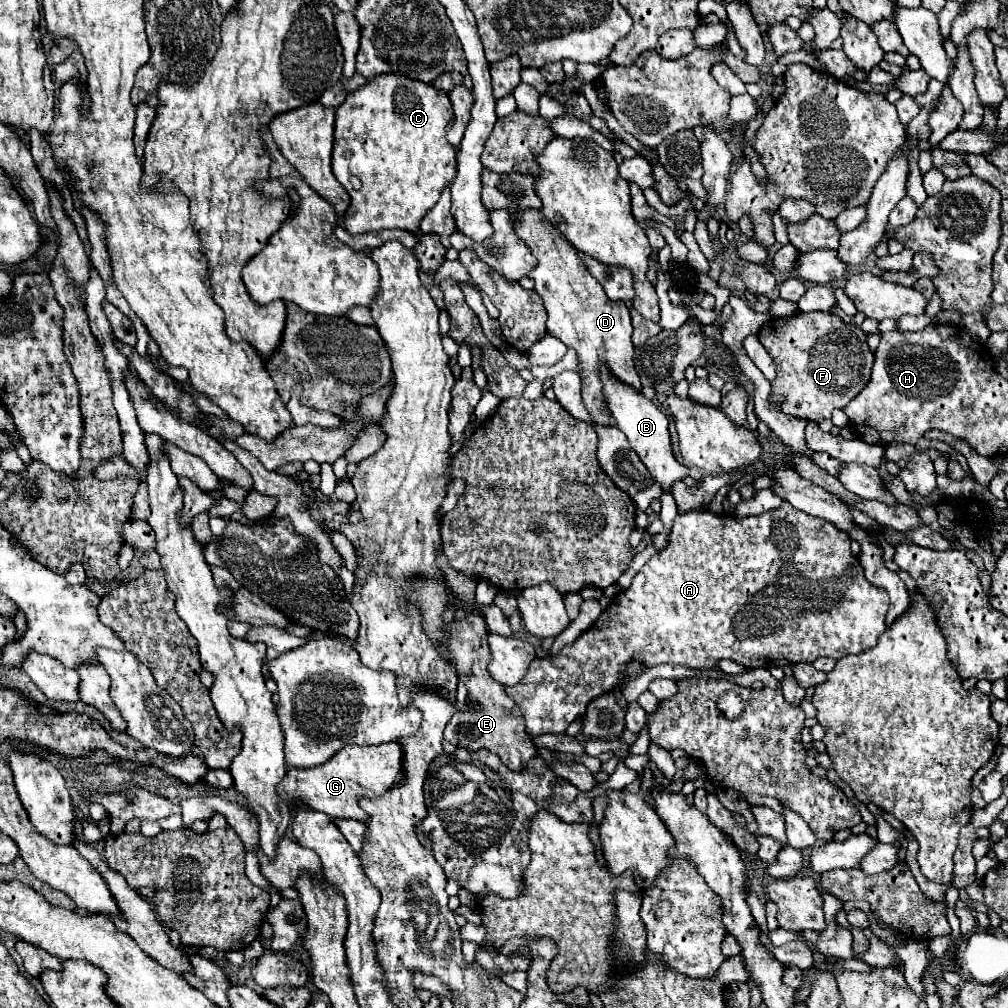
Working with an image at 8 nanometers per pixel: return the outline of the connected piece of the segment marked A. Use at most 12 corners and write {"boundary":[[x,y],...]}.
{"boundary":[[796,511],[676,515],[596,623],[508,687],[564,733],[632,659],[878,643],[888,593]]}

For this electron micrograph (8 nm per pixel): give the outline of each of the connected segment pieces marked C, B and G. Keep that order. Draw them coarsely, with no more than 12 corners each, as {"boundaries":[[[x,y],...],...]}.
{"boundaries":[[[404,75],[336,109],[348,233],[420,233],[456,177],[452,103]],[[602,371],[604,397],[650,477],[688,477],[674,459],[668,417]],[[402,747],[340,749],[288,767],[280,795],[338,819],[366,821],[358,797],[402,781]]]}

